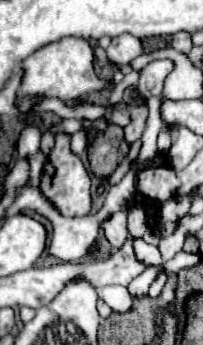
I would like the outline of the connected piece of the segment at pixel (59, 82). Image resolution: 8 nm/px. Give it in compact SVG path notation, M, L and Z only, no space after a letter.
M66 37L66 39L54 41L46 47L40 47L32 55L28 55L20 65L24 71L24 77L20 83L20 93L24 97L56 97L56 99L68 103L74 97L86 95L90 91L108 91L112 88L110 81L96 77L94 51L86 39Z

